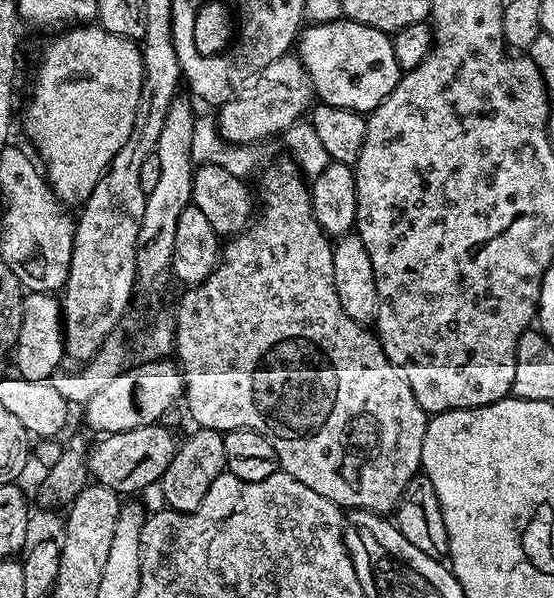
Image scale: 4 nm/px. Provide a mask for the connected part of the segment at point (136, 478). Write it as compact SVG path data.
M163 424L142 426L141 428L133 428L129 432L117 432L116 434L100 437L98 439L99 443L96 446L94 443L87 455L87 469L90 477L98 485L114 490L120 496L138 495L149 484L159 482L163 477L165 468L169 468L177 449L177 438L174 438L165 427L166 425Z

